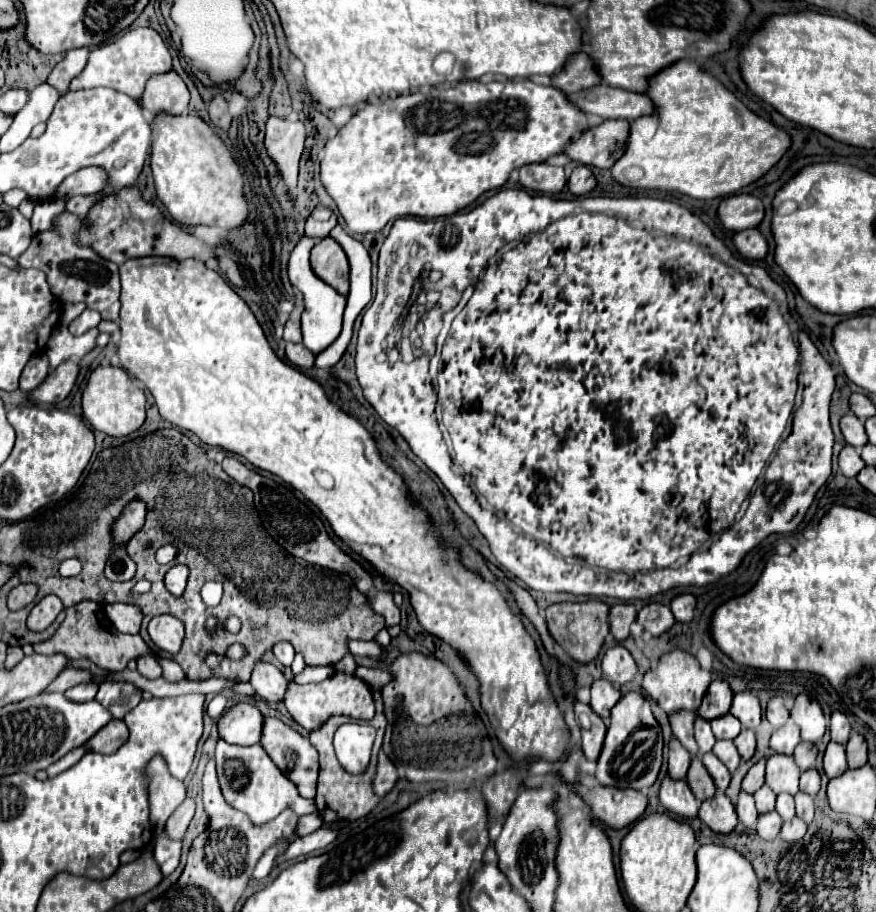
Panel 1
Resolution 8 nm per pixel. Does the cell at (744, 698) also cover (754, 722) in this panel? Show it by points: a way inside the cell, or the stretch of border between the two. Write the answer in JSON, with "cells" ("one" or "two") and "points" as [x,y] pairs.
{"cells":"one","points":[[756,719]]}

